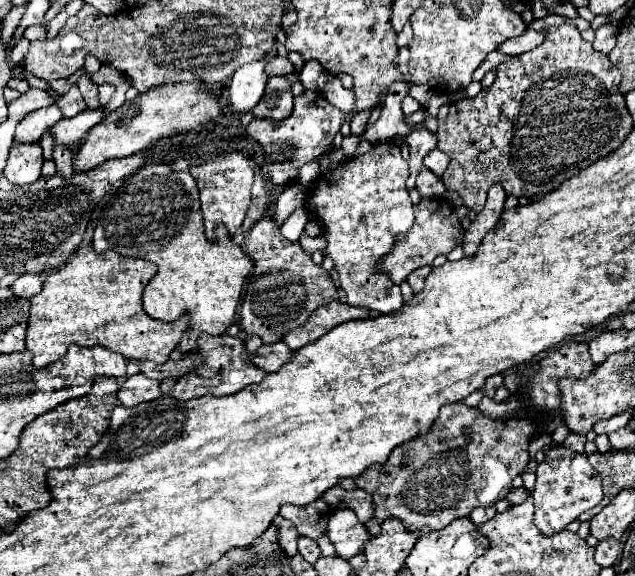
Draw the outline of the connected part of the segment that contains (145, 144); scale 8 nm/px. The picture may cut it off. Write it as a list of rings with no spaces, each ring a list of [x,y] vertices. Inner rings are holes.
[[[181,82],[181,84],[159,84],[139,94],[133,102],[125,102],[121,108],[111,112],[99,122],[99,126],[89,130],[89,138],[79,148],[73,158],[75,170],[91,170],[111,158],[127,158],[139,152],[153,149],[163,138],[185,134],[221,114],[219,98],[203,90],[201,82]]]

